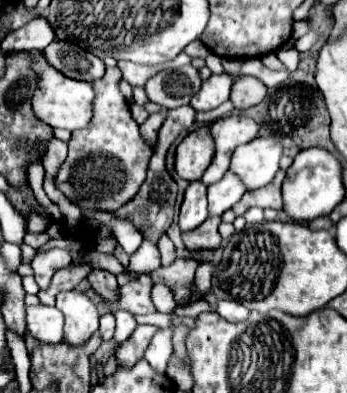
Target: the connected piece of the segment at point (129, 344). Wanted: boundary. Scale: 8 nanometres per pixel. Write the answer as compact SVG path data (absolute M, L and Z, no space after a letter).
M139 324L135 328L135 332L125 340L119 342L115 346L115 360L119 368L127 368L127 366L135 366L141 358L143 358L143 350L147 348L149 340L153 338L153 332L157 328L151 324Z

